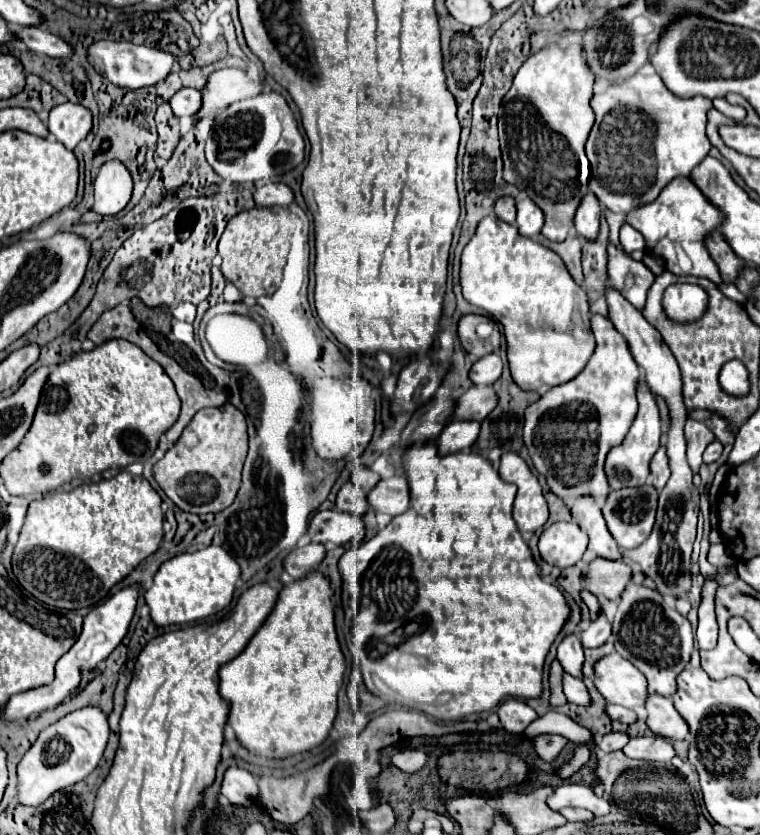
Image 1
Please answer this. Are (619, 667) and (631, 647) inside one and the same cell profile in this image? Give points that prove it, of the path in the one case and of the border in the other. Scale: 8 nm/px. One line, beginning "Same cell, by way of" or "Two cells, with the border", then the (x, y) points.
Two cells, with the border (615, 652), (632, 663), (638, 671), (642, 672), (642, 675), (644, 675), (648, 682), (649, 694)

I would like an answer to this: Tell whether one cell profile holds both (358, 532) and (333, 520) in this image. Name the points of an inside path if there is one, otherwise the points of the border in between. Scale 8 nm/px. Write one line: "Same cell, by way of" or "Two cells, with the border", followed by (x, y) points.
Same cell, by way of (346, 525)

